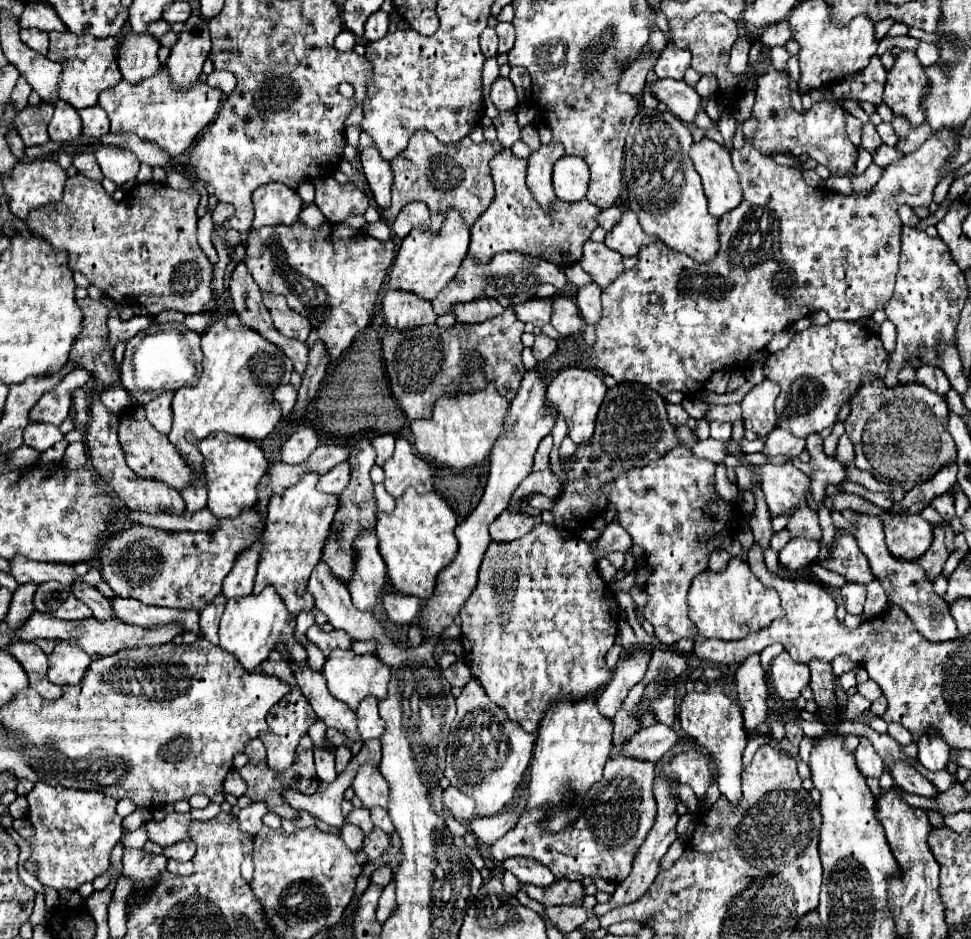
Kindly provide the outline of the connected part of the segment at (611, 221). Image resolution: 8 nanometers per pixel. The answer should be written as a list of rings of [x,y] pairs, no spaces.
[[[609,207],[609,209],[601,211],[601,215],[597,217],[597,223],[601,227],[605,227],[607,231],[611,231],[619,223],[619,219],[621,219],[621,209],[619,207]]]

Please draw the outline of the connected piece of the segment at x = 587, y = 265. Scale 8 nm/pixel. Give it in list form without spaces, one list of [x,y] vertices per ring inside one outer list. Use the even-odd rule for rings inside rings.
[[[591,239],[583,245],[583,257],[579,263],[591,275],[591,279],[599,283],[603,289],[619,273],[623,273],[623,257],[613,249],[607,249],[607,245],[595,243]]]

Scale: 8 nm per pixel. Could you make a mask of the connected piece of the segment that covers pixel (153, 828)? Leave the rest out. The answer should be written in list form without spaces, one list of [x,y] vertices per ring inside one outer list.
[[[171,813],[163,821],[149,821],[147,823],[149,841],[153,841],[161,847],[175,845],[189,837],[191,821],[193,821],[191,813]]]

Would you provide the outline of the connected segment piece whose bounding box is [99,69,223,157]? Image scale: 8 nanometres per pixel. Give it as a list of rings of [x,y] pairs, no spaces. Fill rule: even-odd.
[[[161,69],[155,77],[149,77],[139,85],[121,81],[111,89],[101,91],[99,105],[109,115],[111,133],[133,133],[143,141],[159,145],[171,157],[185,153],[193,145],[197,135],[213,121],[223,93],[219,93],[219,89],[211,89],[205,83],[195,83],[187,91],[175,91],[171,87],[173,85],[171,81],[167,81],[167,71]]]

